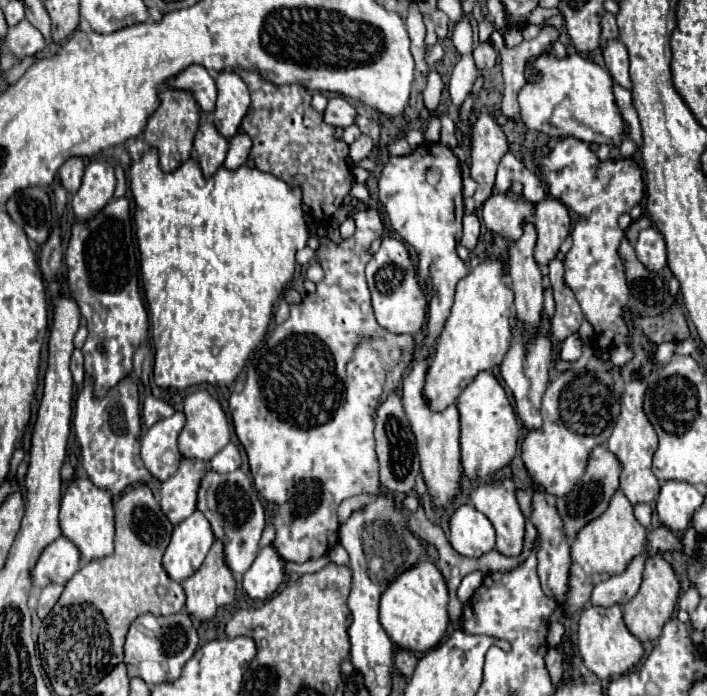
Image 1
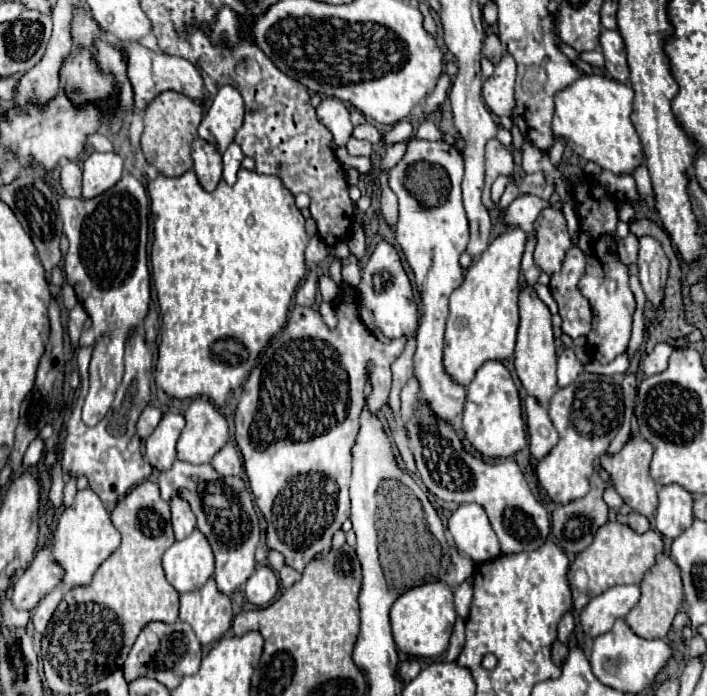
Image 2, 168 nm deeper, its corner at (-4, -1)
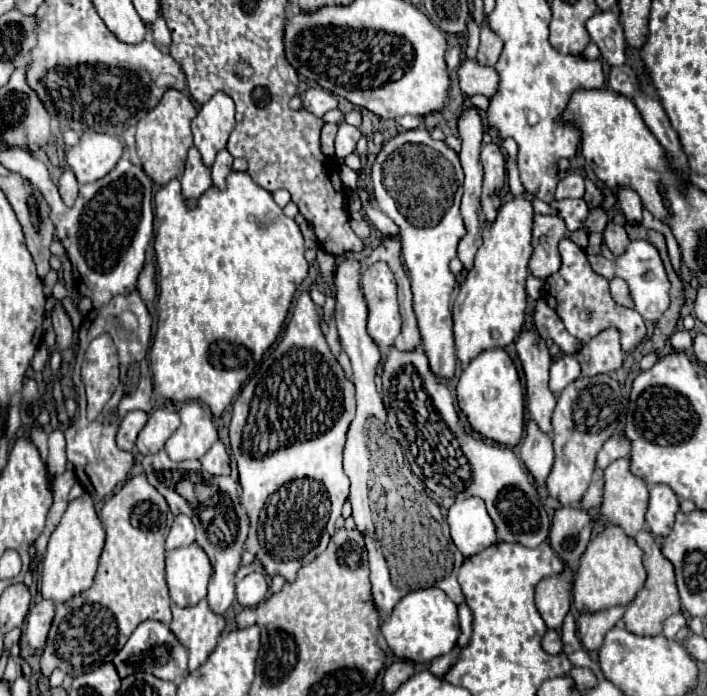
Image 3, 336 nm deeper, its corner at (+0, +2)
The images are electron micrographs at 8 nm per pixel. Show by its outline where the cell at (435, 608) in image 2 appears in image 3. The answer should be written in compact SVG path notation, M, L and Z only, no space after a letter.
M425 588L409 592L401 602L393 608L391 616L381 622L381 634L393 654L401 660L411 660L417 664L431 662L453 650L459 638L459 616L455 602L439 588Z

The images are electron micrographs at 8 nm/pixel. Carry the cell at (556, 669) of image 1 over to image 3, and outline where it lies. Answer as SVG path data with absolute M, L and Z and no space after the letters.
M547 630L545 636L543 636L543 650L547 654L559 654L563 650L563 644L561 644L561 636L557 630Z

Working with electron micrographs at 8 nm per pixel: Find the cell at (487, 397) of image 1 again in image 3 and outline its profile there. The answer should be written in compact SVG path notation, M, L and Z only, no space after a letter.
M503 348L483 350L467 364L457 382L457 398L459 408L467 414L467 420L475 432L505 446L519 444L525 424L523 386L515 362Z

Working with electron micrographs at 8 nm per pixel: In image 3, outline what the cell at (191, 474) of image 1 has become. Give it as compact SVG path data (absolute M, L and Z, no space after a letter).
M179 514L171 526L169 536L167 536L167 550L185 548L191 542L195 542L195 526L193 526L191 518Z

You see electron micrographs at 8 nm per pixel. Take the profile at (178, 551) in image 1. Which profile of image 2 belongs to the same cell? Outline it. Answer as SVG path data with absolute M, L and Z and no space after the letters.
M195 527L189 537L175 541L163 555L163 569L179 593L203 587L213 575L213 551L207 537Z

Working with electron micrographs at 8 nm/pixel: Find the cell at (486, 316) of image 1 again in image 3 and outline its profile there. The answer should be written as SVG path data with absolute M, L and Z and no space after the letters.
M525 194L505 202L499 208L497 220L491 224L489 236L483 238L483 244L477 250L475 266L467 272L467 278L457 292L453 302L453 334L457 358L463 366L467 366L483 350L505 348L521 332L527 306L527 264L533 252L533 216L533 204L525 198Z

